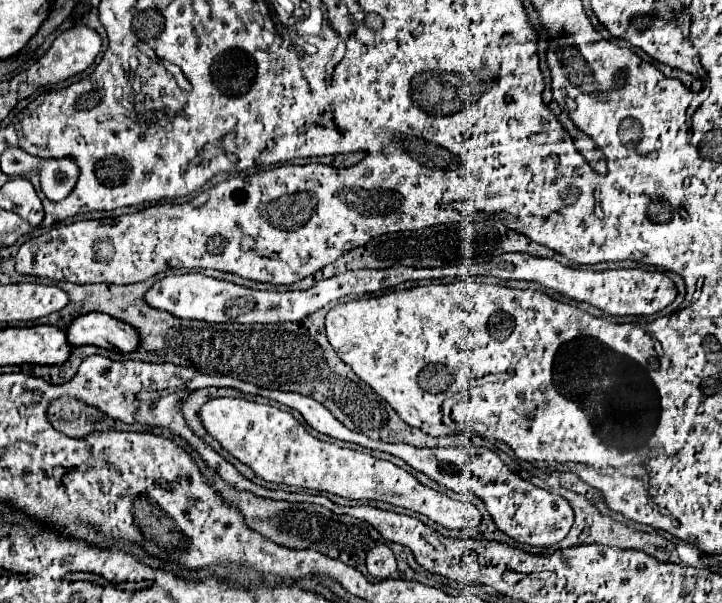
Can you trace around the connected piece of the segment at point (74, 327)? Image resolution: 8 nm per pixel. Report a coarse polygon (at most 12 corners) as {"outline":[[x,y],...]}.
{"outline":[[92,312],[68,326],[72,346],[138,350],[138,330]]}

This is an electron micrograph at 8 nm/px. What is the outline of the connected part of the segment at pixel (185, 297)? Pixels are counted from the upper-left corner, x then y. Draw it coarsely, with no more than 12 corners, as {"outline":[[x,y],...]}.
{"outline":[[448,268],[348,270],[304,292],[250,290],[198,272],[154,282],[144,300],[184,320],[300,322],[344,296]]}

